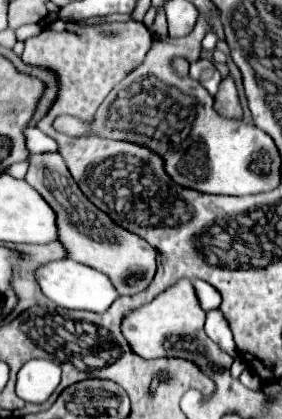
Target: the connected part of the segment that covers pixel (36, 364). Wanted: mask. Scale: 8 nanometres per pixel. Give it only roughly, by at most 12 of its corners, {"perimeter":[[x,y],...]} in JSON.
{"perimeter":[[30,359],[16,395],[44,403],[60,383],[60,365]]}

